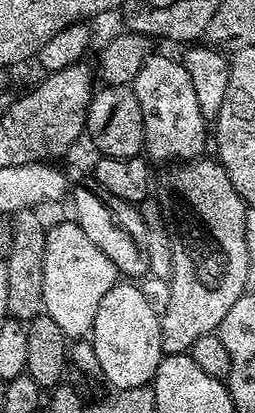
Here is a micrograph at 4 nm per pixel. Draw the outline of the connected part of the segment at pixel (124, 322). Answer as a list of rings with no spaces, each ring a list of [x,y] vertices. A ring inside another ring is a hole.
[[[115,284],[111,287],[111,291],[107,291],[107,295],[103,295],[103,299],[99,303],[99,311],[95,311],[91,334],[93,350],[96,358],[99,359],[101,377],[109,380],[113,384],[114,390],[149,385],[163,356],[161,352],[161,319],[158,310],[153,310],[153,305],[145,298],[144,291],[133,286],[136,284],[125,284],[129,285]]]

